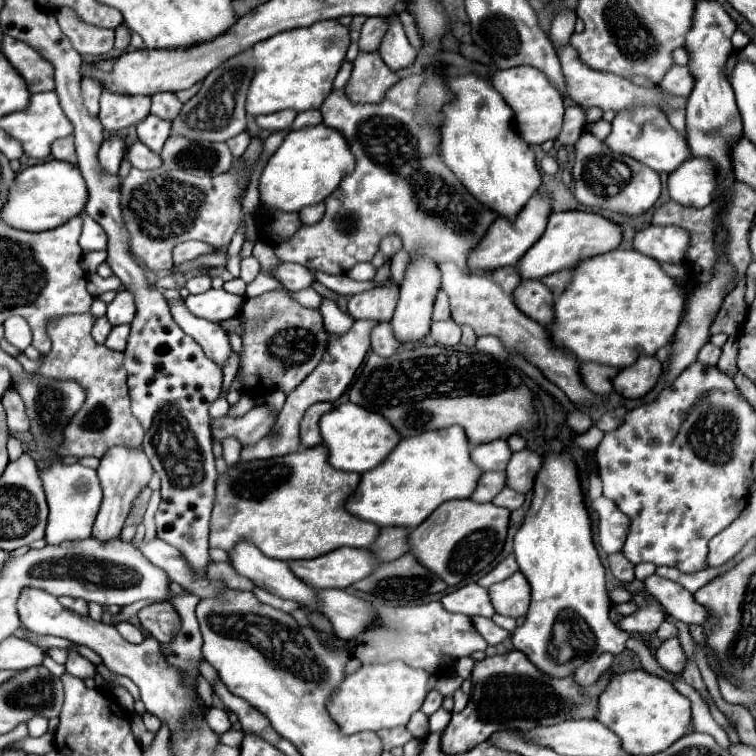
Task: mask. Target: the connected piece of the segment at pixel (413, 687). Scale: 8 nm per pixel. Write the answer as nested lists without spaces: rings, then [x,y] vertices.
[[[403,661],[361,665],[355,673],[347,675],[337,693],[329,699],[329,713],[345,733],[379,731],[383,727],[407,725],[409,717],[421,709],[429,691],[429,673],[413,669]]]

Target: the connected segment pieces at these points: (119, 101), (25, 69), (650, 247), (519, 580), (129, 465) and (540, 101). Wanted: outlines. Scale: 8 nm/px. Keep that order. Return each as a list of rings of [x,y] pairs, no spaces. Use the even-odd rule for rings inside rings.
[[[103,91],[99,121],[111,133],[141,123],[145,117],[149,117],[149,107],[151,107],[151,97],[145,95],[127,97]]]
[[[5,35],[1,43],[1,53],[9,59],[9,63],[17,69],[17,73],[25,79],[29,93],[55,89],[53,67],[35,49],[31,49],[23,41],[17,41]]]
[[[651,225],[641,229],[633,241],[635,249],[659,263],[683,263],[685,249],[689,249],[689,231],[677,225]]]
[[[521,571],[513,573],[501,583],[489,587],[489,597],[499,615],[507,617],[521,617],[527,615],[529,609],[529,583]]]
[[[111,447],[105,457],[101,459],[101,465],[97,469],[99,481],[101,481],[101,489],[103,489],[103,499],[101,499],[101,507],[97,513],[97,521],[93,525],[93,537],[101,539],[101,541],[109,541],[109,539],[119,539],[119,533],[123,529],[125,517],[131,509],[133,499],[139,495],[139,491],[143,487],[147,487],[151,475],[153,475],[153,467],[147,459],[147,455],[143,451],[137,449],[129,449],[129,447]]]
[[[511,67],[497,71],[491,77],[491,85],[501,93],[505,103],[513,111],[515,129],[521,139],[529,145],[541,145],[549,139],[557,139],[563,121],[563,97],[561,93],[543,77],[543,73],[535,67]]]

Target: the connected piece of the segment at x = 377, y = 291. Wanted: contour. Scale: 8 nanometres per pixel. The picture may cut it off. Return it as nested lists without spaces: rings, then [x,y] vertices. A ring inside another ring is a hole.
[[[397,285],[375,287],[353,295],[349,299],[349,315],[353,319],[373,319],[373,321],[391,321],[395,313],[395,303],[399,297]]]

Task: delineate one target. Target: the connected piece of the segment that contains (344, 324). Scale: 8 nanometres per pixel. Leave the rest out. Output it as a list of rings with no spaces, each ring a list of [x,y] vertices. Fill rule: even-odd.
[[[329,299],[323,301],[321,315],[323,315],[323,321],[325,321],[325,329],[331,335],[345,335],[345,331],[349,331],[353,327],[353,319],[347,313],[341,313],[337,309],[337,305]]]

